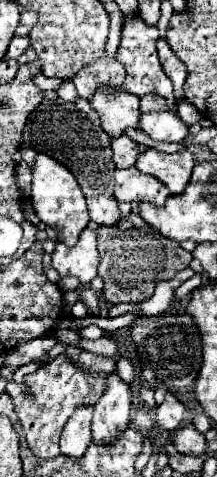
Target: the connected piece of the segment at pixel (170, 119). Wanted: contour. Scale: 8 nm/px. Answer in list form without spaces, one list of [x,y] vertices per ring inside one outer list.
[[[168,111],[144,113],[136,129],[146,133],[150,139],[164,141],[164,143],[178,143],[188,135],[188,125],[178,115]]]

